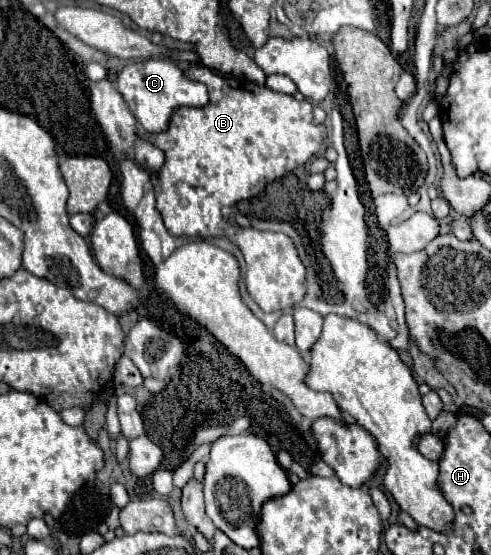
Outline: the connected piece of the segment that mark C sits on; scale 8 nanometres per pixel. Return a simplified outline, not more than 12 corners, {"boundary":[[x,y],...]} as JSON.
{"boundary":[[170,58],[124,66],[116,80],[146,132],[180,106],[206,106],[202,82]]}

